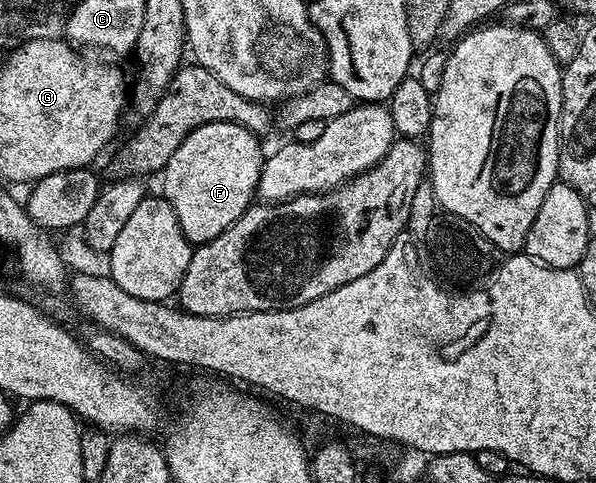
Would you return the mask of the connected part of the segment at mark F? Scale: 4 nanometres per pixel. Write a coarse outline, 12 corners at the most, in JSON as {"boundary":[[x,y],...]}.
{"boundary":[[241,125],[193,129],[161,172],[192,245],[252,206],[265,158]]}

